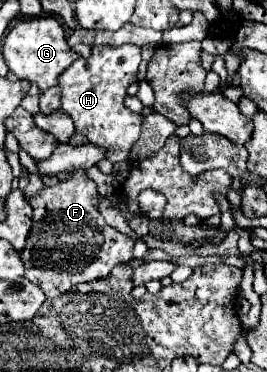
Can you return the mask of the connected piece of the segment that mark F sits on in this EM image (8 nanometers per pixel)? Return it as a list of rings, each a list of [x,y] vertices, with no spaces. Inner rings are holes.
[[[83,169],[75,171],[69,181],[57,183],[53,187],[43,187],[37,195],[29,197],[27,201],[33,207],[33,229],[29,231],[25,249],[21,251],[21,261],[25,265],[25,277],[35,285],[39,285],[41,291],[47,295],[47,299],[63,295],[73,285],[107,277],[115,265],[127,263],[131,259],[133,241],[105,223],[105,219],[97,209],[101,195],[95,183],[83,173]]]

